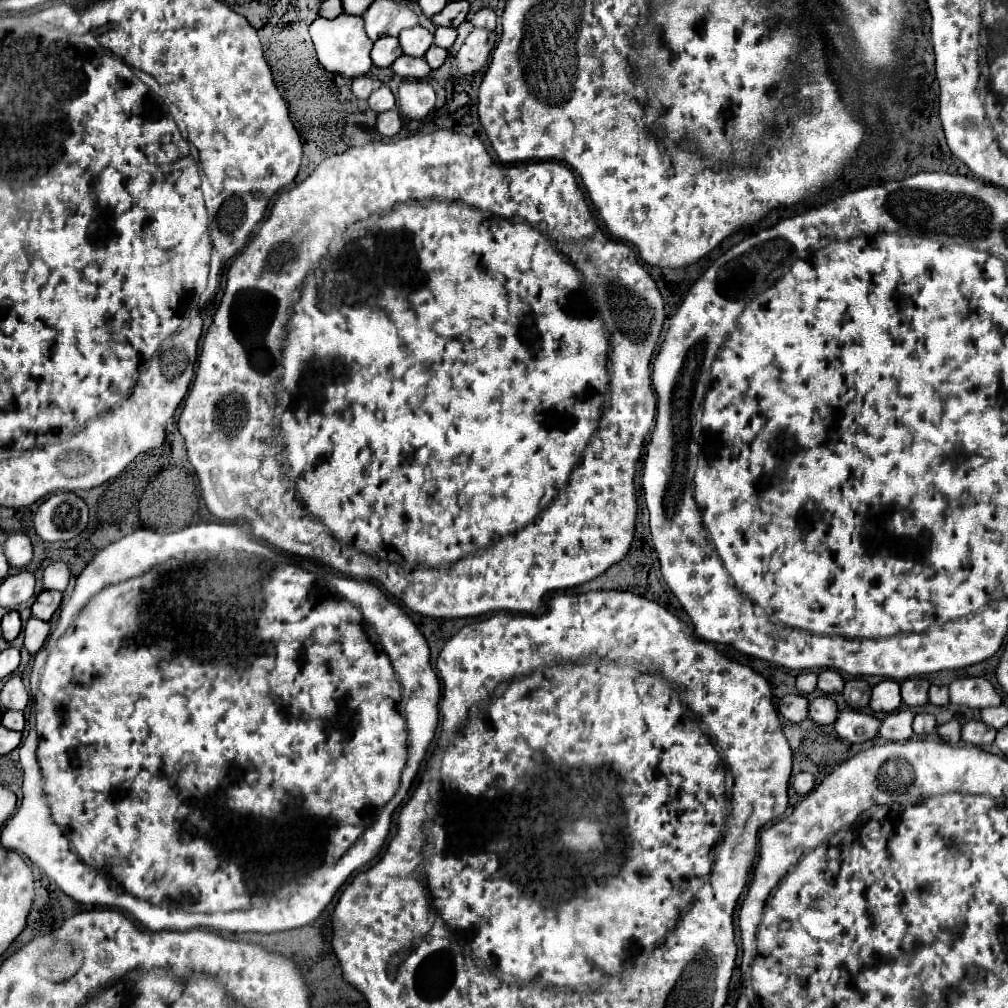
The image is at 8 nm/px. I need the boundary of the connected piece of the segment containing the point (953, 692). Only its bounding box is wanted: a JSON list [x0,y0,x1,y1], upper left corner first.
[950,677,1002,709]

